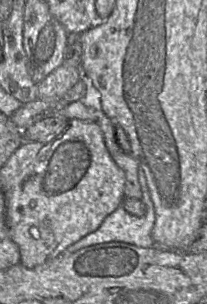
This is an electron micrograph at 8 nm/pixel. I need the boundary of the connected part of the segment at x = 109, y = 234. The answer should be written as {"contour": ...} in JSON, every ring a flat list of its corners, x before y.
{"contour":[[142,169,139,170,138,179,143,193,141,201,147,208,146,214,137,217,119,206,104,219,96,231,69,246,64,253,74,253,80,249,107,242,123,242,143,248,154,246,152,229,156,218,155,209]]}

